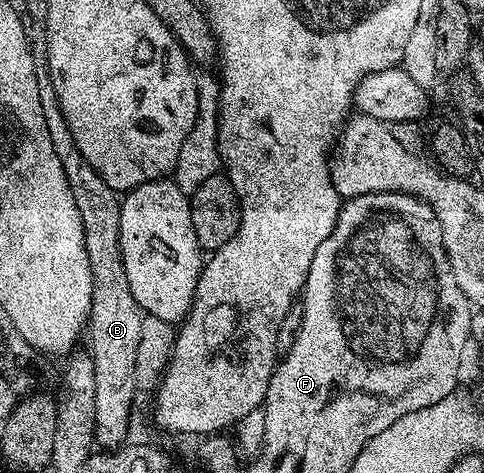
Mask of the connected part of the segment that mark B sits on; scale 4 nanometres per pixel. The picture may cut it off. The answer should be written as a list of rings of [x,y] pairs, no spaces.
[[[38,31],[38,34],[33,34],[32,48],[36,79],[40,87],[40,107],[44,107],[44,123],[48,127],[48,135],[52,135],[52,149],[56,151],[56,159],[60,159],[60,167],[64,167],[72,199],[76,199],[76,207],[84,223],[84,247],[88,251],[88,263],[92,267],[94,286],[88,322],[88,337],[90,333],[88,352],[96,367],[94,440],[102,447],[118,447],[127,440],[126,432],[130,429],[130,404],[134,401],[134,393],[136,394],[134,383],[136,346],[140,344],[140,323],[144,316],[136,299],[132,299],[132,291],[124,275],[124,263],[118,246],[120,197],[112,187],[108,187],[108,183],[104,183],[104,179],[100,179],[100,175],[90,166],[88,159],[80,155],[80,147],[76,147],[76,139],[72,139],[72,131],[68,131],[68,123],[60,111],[56,91],[50,82],[50,73],[46,70],[45,32]]]

